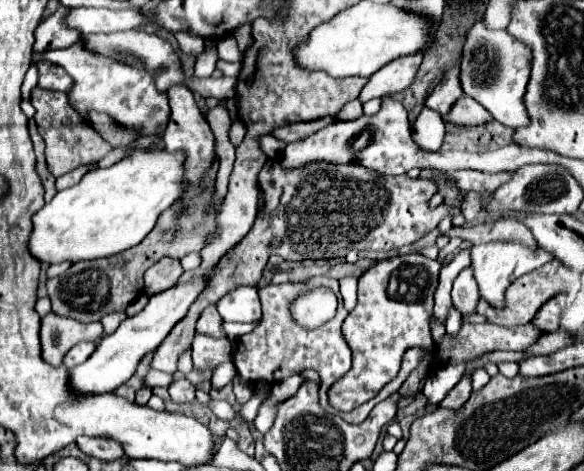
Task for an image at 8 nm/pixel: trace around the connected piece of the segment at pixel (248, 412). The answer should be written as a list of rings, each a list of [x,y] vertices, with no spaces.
[[[257,383],[255,385],[255,391],[252,397],[241,407],[238,414],[246,423],[252,423],[254,421],[258,408],[264,398],[264,394],[262,394],[262,392],[266,391],[269,387],[270,385],[268,384],[262,386],[262,383]]]

